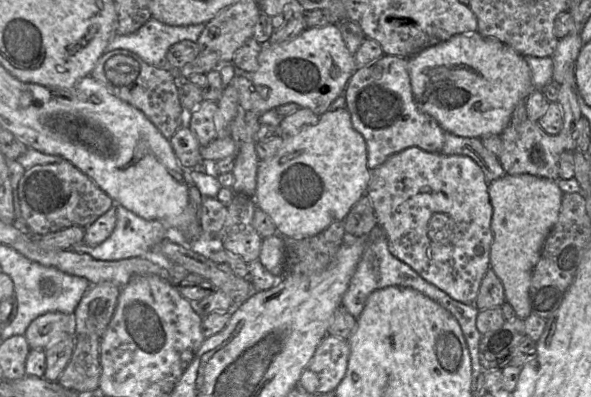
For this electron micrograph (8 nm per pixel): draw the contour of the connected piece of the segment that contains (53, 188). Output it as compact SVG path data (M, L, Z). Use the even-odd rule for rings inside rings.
M67 160L38 164L23 174L18 185L20 218L32 236L53 233L71 226L87 227L115 203L87 175Z

